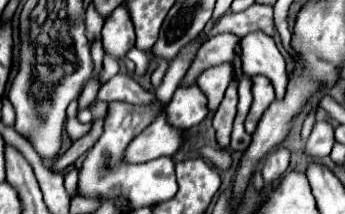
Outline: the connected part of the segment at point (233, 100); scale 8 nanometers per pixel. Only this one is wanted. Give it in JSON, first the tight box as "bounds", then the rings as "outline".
{"bounds":[212,72,238,148],"outline":[[[234,72],[232,82],[226,88],[224,100],[222,100],[222,104],[218,106],[218,110],[212,118],[212,124],[214,124],[214,130],[216,130],[216,136],[218,136],[218,144],[222,148],[226,148],[230,144],[230,132],[232,132],[232,122],[234,122],[236,104],[238,104],[236,88],[238,88],[238,78],[236,78],[236,72]]]}

